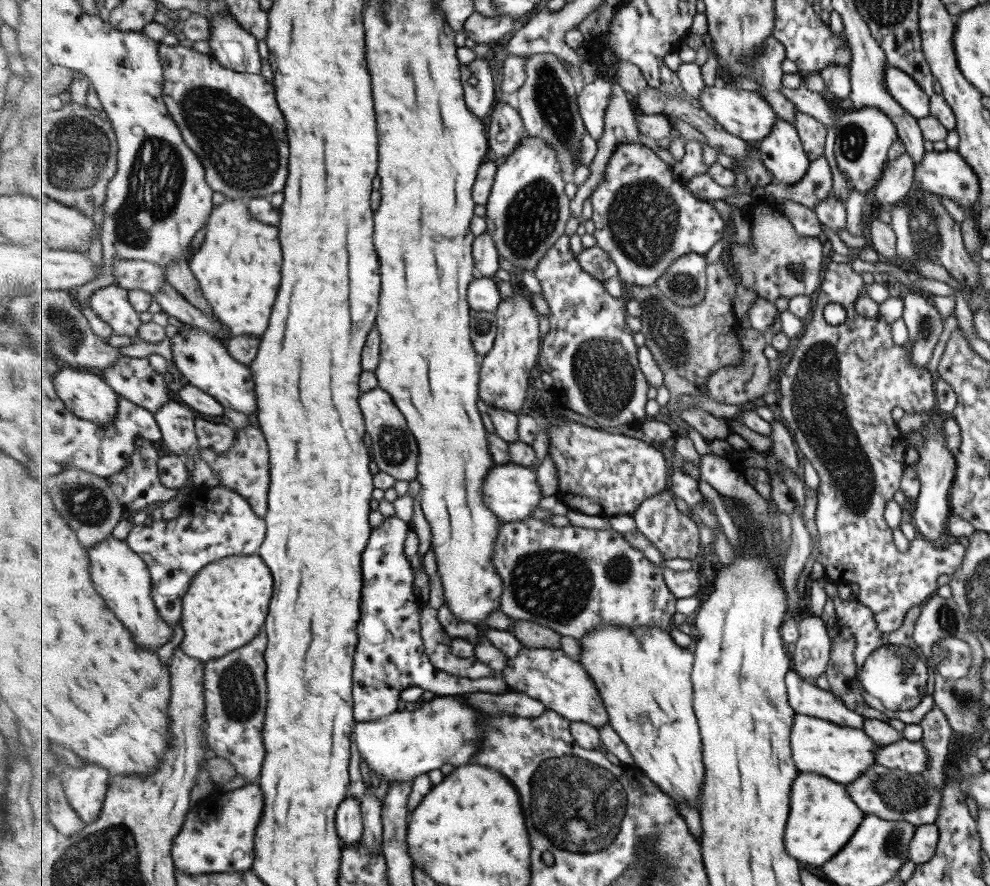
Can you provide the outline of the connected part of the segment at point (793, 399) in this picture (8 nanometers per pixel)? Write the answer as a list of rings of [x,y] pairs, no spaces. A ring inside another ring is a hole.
[[[829,261],[810,314],[811,321],[803,327],[798,345],[778,377],[782,401],[779,415],[796,439],[801,455],[819,477],[813,518],[819,544],[816,561],[823,567],[823,578],[835,587],[857,584],[858,592],[853,596],[855,601],[871,611],[877,630],[893,632],[901,626],[909,608],[923,604],[935,593],[938,576],[953,575],[959,568],[965,546],[952,543],[939,548],[919,537],[903,553],[893,545],[891,529],[882,514],[885,503],[892,500],[900,488],[906,448],[903,435],[891,419],[891,410],[899,406],[905,414],[929,412],[934,407],[933,380],[925,367],[912,364],[908,352],[891,341],[888,322],[881,318],[869,320],[854,311],[855,299],[865,294],[863,279],[851,269],[849,262]],[[828,302],[837,302],[844,308],[846,317],[843,323],[829,325],[823,320],[822,308]]]

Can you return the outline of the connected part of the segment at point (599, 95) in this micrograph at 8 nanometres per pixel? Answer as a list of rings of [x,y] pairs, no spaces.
[[[600,75],[596,80],[580,88],[578,106],[582,119],[591,137],[599,140],[604,133],[606,112],[613,98],[612,81],[602,78]]]

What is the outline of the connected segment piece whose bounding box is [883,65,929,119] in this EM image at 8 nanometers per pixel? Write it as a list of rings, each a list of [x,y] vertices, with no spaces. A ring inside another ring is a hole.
[[[887,65],[883,69],[885,89],[891,98],[916,119],[929,115],[929,97],[902,70]]]

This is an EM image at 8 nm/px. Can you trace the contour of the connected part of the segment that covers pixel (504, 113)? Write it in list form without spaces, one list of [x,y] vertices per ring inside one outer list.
[[[497,103],[487,124],[490,135],[490,148],[497,156],[500,167],[506,158],[520,145],[526,128],[520,112],[515,106]]]

